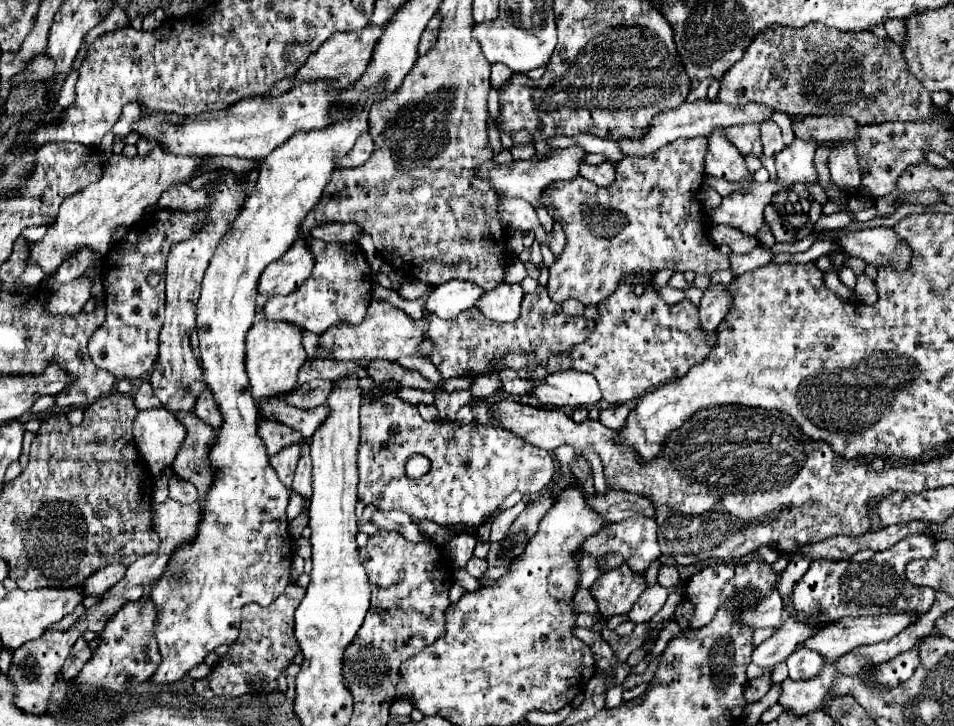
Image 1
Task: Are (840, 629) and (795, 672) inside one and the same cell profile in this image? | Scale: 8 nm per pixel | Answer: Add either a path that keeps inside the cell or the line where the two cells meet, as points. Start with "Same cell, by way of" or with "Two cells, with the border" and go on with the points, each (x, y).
Two cells, with the border (800, 647), (808, 648), (809, 650), (814, 650), (815, 652), (818, 652), (823, 659)

